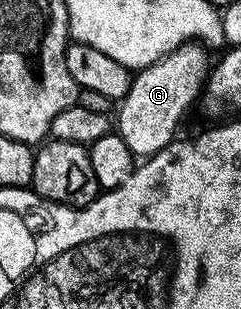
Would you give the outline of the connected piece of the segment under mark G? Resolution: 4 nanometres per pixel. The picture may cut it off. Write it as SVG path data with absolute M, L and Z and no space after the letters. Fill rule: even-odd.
M189 43L174 50L158 64L141 69L133 76L130 95L119 102L118 136L138 159L156 157L163 149L177 140L180 120L206 87L210 72L209 50L200 43Z

